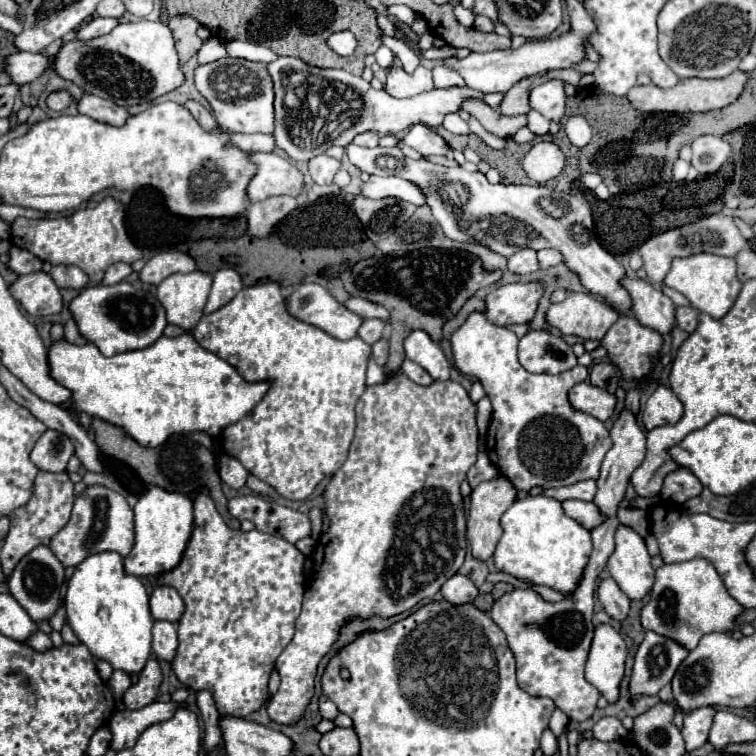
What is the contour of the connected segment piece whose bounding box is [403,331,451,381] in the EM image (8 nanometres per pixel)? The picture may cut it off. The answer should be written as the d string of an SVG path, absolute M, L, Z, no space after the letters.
M411 331L405 341L405 355L421 365L433 379L447 381L449 379L449 361L445 353L439 349L439 345L425 333L425 331Z

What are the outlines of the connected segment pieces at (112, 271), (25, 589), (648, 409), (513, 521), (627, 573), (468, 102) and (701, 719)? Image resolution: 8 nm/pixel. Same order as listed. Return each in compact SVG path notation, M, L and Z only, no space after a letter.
M115 263L115 265L107 267L105 277L103 277L101 283L103 285L115 285L115 283L123 281L129 273L131 273L131 265L127 265L127 263Z
M39 545L17 563L15 571L9 577L9 589L11 595L19 601L19 605L29 613L33 621L47 621L59 607L59 593L63 579L65 569L61 561L53 555L53 551L47 545Z
M659 385L655 393L649 397L645 403L645 409L641 413L641 421L647 431L659 427L659 425L669 425L677 423L683 417L683 405L677 399L677 395L669 389Z
M527 495L525 499L517 499L501 517L501 527L503 527L503 537L499 539L493 555L495 567L499 571L509 573L517 579L529 579L533 583L547 585L563 595L569 595L577 587L591 555L591 533L585 527L581 527L575 519L563 513L561 501L547 495Z
M625 525L615 531L615 551L609 557L607 569L631 601L643 599L653 587L655 569L651 567L645 541Z
M465 99L461 109L465 109L469 115L477 117L479 123L493 135L497 137L513 137L521 127L527 125L527 115L515 115L515 117L507 117L501 115L497 109L489 107L487 103L483 103L481 99Z
M699 707L691 713L685 713L681 735L685 739L689 753L707 741L707 735L713 723L713 715L715 715L713 707Z

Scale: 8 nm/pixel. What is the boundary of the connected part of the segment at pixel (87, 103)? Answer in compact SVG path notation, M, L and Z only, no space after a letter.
M85 95L77 103L77 107L79 107L79 113L83 113L99 123L107 123L107 125L115 125L115 127L121 127L131 117L125 107L119 107L117 103L105 101L97 95Z

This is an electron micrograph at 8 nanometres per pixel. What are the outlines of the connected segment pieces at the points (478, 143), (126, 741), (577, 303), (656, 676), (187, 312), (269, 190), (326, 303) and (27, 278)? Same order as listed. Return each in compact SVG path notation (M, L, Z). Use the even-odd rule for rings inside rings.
M441 125L433 129L435 133L439 133L445 143L449 143L451 149L457 147L471 147L473 151L479 153L479 157L499 171L501 179L505 185L527 185L531 183L531 179L527 177L527 173L521 167L521 161L525 157L525 153L529 151L529 143L515 143L513 139L507 139L507 147L505 149L491 149L487 147L477 135L469 133L469 135L453 135L449 131L445 131Z
M151 703L143 709L137 709L137 711L117 711L111 721L109 721L109 729L111 729L111 743L109 747L113 751L121 751L121 749L129 749L135 745L135 741L139 739L139 735L153 723L159 723L159 721L165 721L169 717L173 717L175 709L181 707L177 703Z
M571 293L565 301L551 303L545 319L563 335L599 341L617 321L617 311L587 293Z
M647 631L643 643L637 649L629 691L633 697L657 695L661 687L671 683L677 667L689 655L689 651L667 639L665 635Z
M199 269L175 273L157 285L157 299L167 311L167 321L183 329L193 329L203 317L203 307L211 289L211 275Z
M253 153L249 159L257 167L247 185L247 197L251 205L271 195L297 197L301 193L303 175L287 159L275 153Z
M301 283L285 297L287 311L309 325L315 325L335 339L353 339L363 319L317 283Z
M43 271L19 275L17 281L11 285L11 293L25 307L27 313L37 317L55 315L63 309L63 297L59 293L59 287Z

